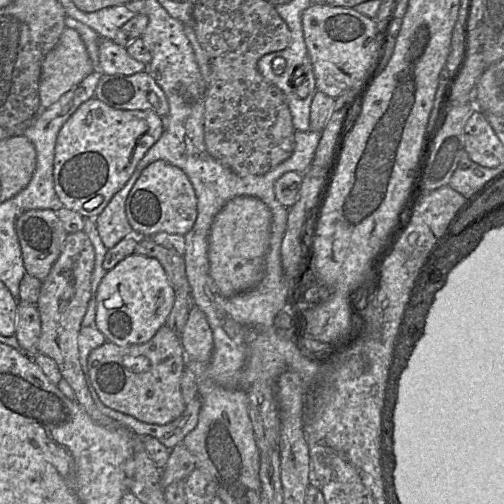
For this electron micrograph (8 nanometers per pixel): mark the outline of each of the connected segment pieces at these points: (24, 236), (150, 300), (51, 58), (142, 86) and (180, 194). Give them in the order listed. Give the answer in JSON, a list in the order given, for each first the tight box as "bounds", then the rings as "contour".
[{"bounds":[15,209,67,281],"contour":[[[51,209],[23,212],[15,228],[26,272],[43,281],[62,251],[67,232]]]},{"bounds":[96,253,175,346],"contour":[[[132,253],[106,271],[97,288],[96,326],[107,341],[119,346],[144,344],[166,324],[174,301],[175,289],[160,262]]]},{"bounds":[39,26,94,109],"contour":[[[65,26],[55,47],[45,56],[39,78],[39,98],[41,109],[46,109],[55,103],[64,93],[81,82],[94,67],[91,63],[87,48],[80,34]]]},{"bounds":[95,70,169,116],"contour":[[[147,70],[131,74],[103,74],[95,97],[115,109],[151,110],[167,116],[169,104],[161,87]]]},{"bounds":[125,160,197,237],"contour":[[[156,160],[143,169],[130,190],[125,212],[137,237],[153,236],[159,232],[185,235],[196,220],[197,199],[191,182],[180,168],[164,160]]]}]

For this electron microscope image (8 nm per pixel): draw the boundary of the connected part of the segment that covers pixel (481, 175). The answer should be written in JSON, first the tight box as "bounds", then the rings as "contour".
{"bounds":[448,162,502,199],"contour":[[[473,162],[467,169],[457,168],[448,185],[468,199],[471,198],[471,195],[480,186],[485,184],[501,170],[502,164],[495,168],[488,168]]]}

